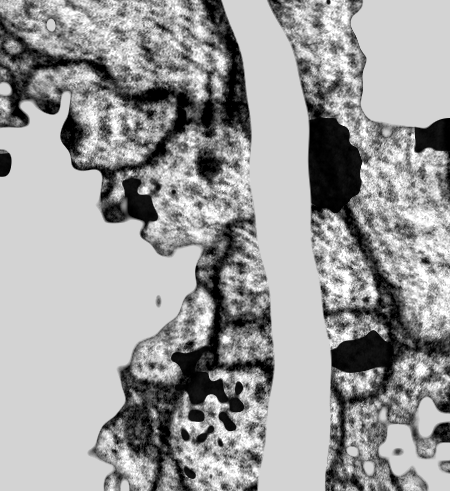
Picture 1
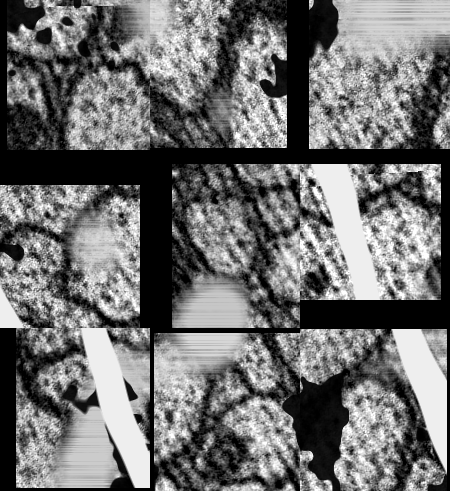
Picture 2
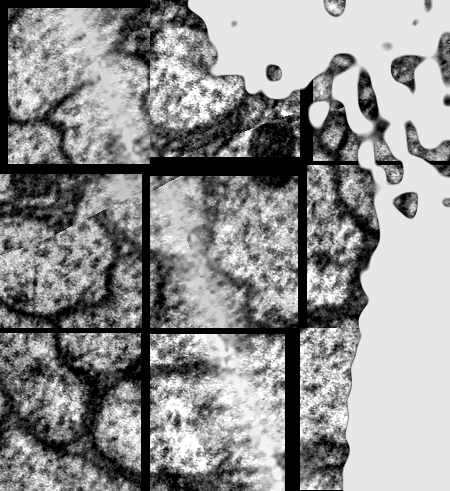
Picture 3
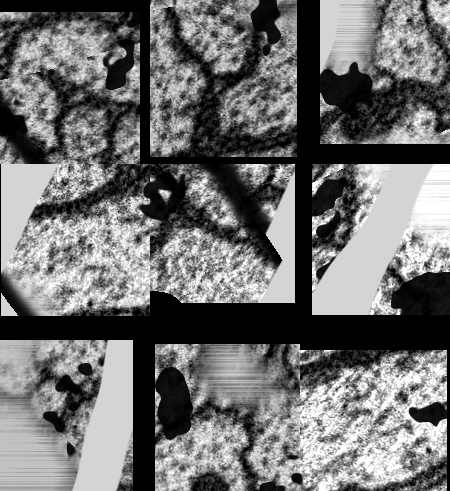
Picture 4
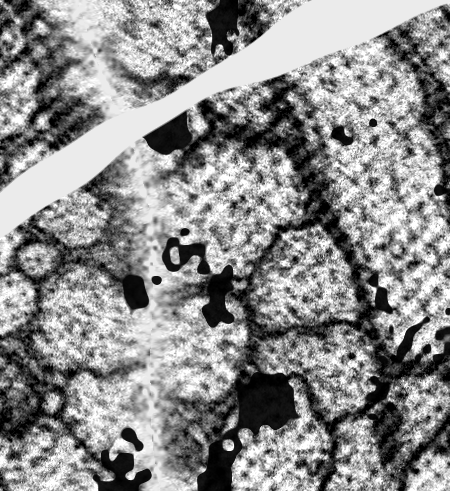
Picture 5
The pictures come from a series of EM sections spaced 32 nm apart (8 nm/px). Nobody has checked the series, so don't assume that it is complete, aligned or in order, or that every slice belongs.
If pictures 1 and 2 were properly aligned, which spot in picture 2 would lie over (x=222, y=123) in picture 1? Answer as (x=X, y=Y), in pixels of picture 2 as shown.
(x=270, y=0)

